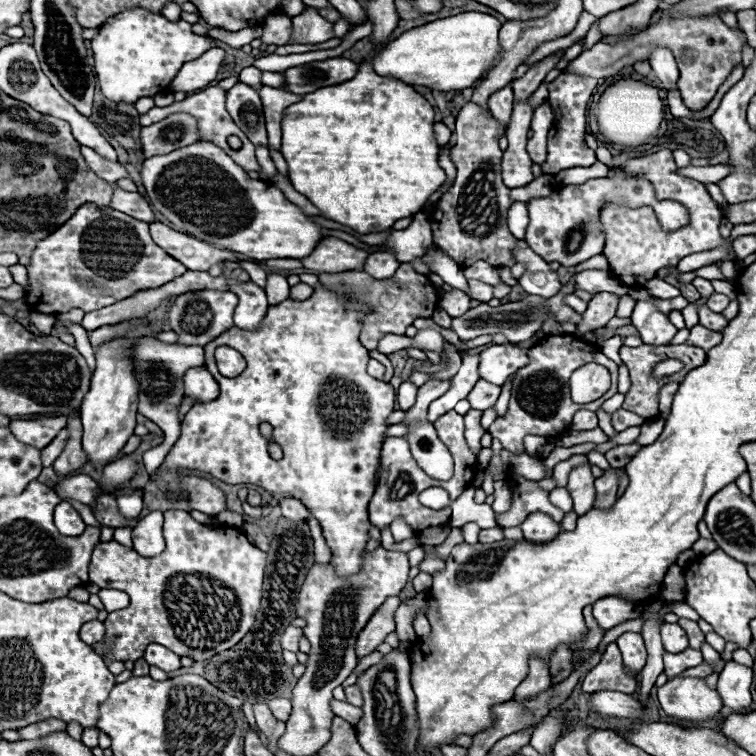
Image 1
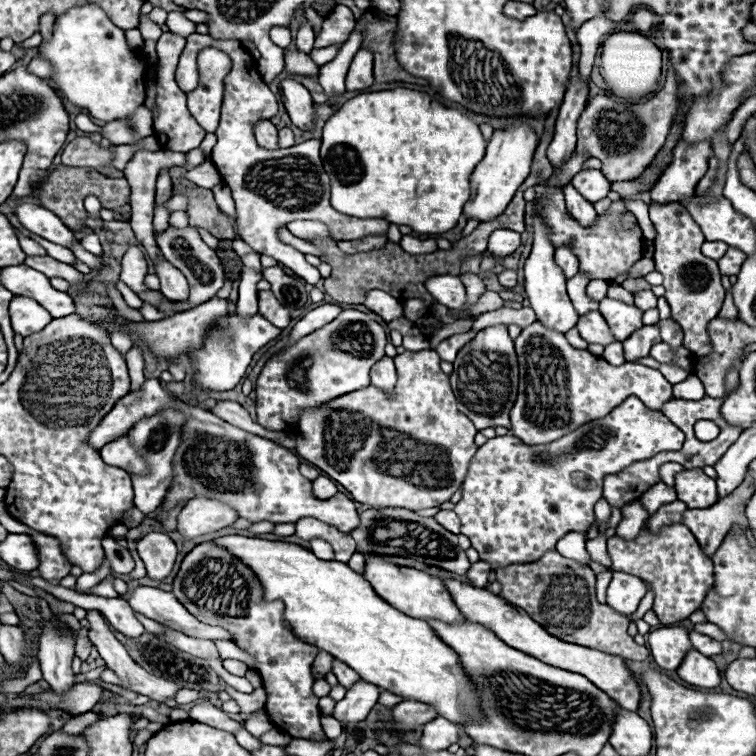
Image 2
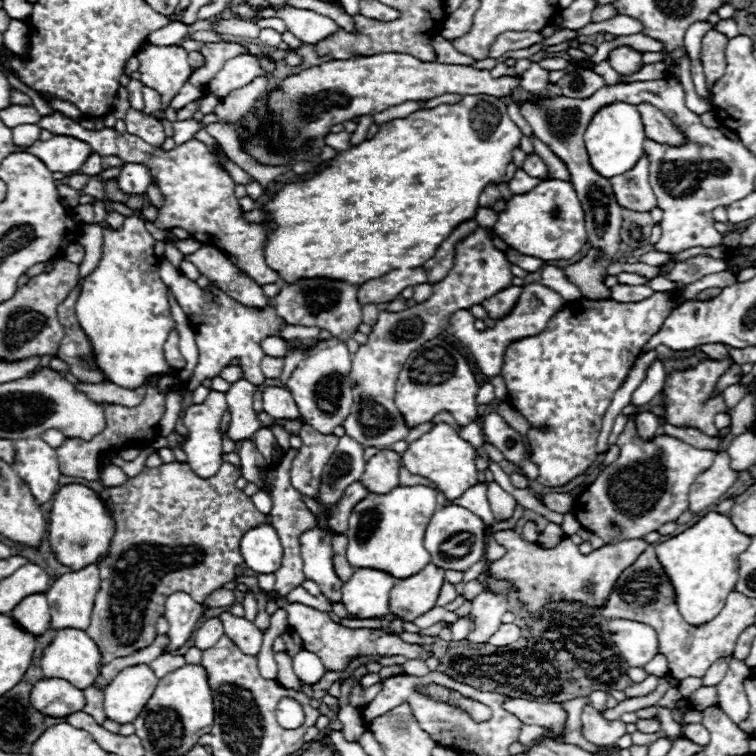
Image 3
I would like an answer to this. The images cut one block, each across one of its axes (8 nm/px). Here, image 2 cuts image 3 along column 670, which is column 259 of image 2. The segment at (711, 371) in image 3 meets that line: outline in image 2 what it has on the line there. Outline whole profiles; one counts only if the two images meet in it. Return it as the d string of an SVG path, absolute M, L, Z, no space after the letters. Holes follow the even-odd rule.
M342 310L342 314L334 322L328 322L328 326L322 326L322 328L302 336L296 344L280 350L264 364L264 368L256 380L256 388L254 388L258 424L262 424L268 430L276 430L276 432L296 432L300 414L304 410L320 408L324 402L330 402L348 392L366 388L370 384L370 368L376 360L380 360L384 356L386 342L388 342L386 332L378 322L370 320L364 312Z

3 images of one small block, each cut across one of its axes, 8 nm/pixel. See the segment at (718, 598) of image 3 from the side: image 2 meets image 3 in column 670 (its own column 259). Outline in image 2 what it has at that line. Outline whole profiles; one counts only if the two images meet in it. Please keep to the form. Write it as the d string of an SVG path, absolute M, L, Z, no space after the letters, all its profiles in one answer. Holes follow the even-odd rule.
M230 534L230 536L216 538L212 542L228 550L238 560L242 560L250 570L254 570L256 578L262 582L264 598L268 602L272 600L284 602L284 620L302 642L312 644L332 654L334 658L340 658L342 662L348 662L348 666L352 666L362 680L372 682L382 690L390 690L398 696L436 706L436 710L440 710L440 716L452 722L462 724L464 720L482 720L474 686L464 674L464 670L460 668L454 650L450 650L424 620L406 616L400 610L392 608L388 602L384 602L380 596L376 596L372 586L348 564L338 560L320 560L314 556L312 550L300 544L278 542L278 540Z

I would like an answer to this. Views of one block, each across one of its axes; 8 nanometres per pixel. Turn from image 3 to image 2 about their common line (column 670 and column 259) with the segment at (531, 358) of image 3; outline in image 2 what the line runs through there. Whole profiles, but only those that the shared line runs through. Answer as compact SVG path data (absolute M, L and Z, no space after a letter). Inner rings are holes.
M262 290L260 292L260 296L258 296L258 310L276 328L286 328L288 322L290 322L288 308L284 308L270 290Z

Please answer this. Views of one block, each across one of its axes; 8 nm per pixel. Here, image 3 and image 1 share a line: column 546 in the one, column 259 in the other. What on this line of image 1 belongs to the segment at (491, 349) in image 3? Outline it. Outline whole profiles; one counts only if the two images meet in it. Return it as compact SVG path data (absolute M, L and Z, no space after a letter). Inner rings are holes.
M220 262L222 266L222 274L226 276L228 284L230 284L230 292L234 292L238 296L238 306L234 310L234 324L238 328L256 328L266 310L268 310L268 300L266 300L266 292L256 286L254 282L238 282L232 278L232 268L228 266L230 262Z

